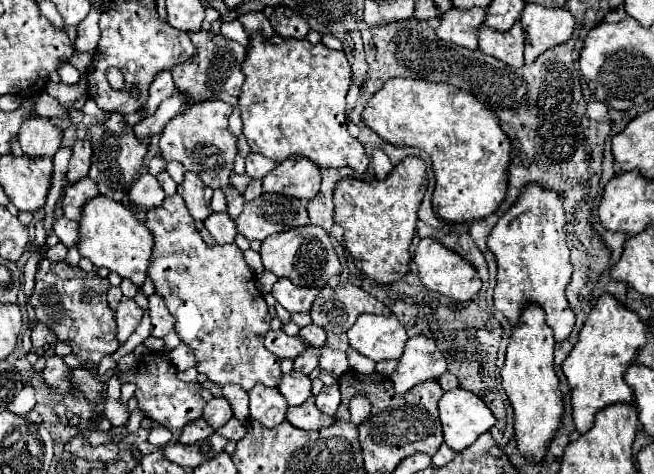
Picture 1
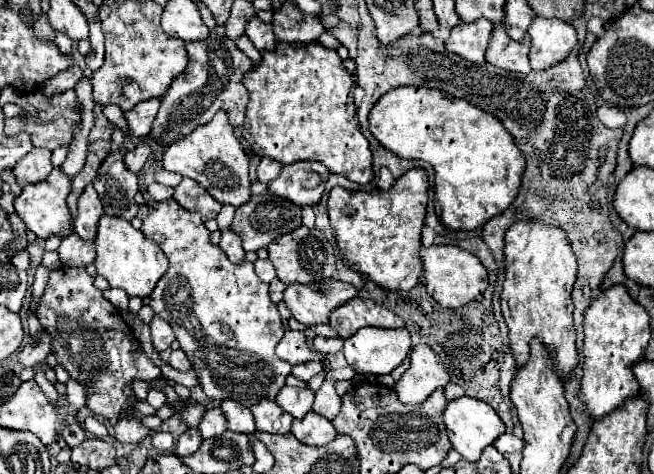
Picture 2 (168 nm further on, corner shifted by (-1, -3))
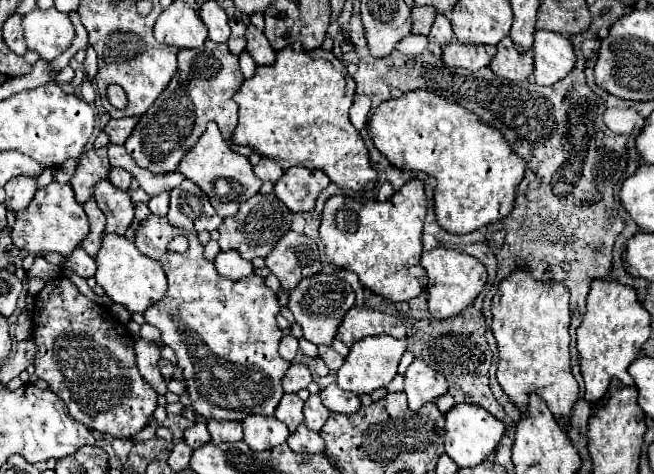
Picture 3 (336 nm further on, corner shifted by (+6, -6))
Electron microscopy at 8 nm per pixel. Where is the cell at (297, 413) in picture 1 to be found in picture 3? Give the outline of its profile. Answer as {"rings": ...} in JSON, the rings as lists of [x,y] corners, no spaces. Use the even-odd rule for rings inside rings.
{"rings":[[[304,423],[298,425],[298,429],[288,437],[288,447],[296,453],[322,453],[324,441],[320,433],[308,429]]]}

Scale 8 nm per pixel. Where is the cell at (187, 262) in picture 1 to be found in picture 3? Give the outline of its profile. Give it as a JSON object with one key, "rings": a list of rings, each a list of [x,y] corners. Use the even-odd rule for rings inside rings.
{"rings":[[[150,213],[144,221],[138,223],[134,245],[148,257],[158,259],[164,267],[168,289],[164,299],[152,303],[144,311],[144,319],[158,327],[162,341],[174,349],[178,359],[178,369],[184,375],[186,391],[192,401],[192,409],[198,411],[204,419],[230,419],[242,421],[248,415],[262,413],[272,415],[280,397],[282,397],[282,375],[290,367],[288,361],[282,361],[278,355],[278,341],[282,339],[282,331],[276,325],[276,315],[280,311],[280,303],[276,293],[264,285],[264,277],[250,275],[238,281],[222,277],[214,263],[204,257],[204,247],[198,239],[196,231],[186,231],[168,221],[168,217],[158,217]],[[186,235],[190,247],[186,253],[168,253],[166,245],[176,237]]]}

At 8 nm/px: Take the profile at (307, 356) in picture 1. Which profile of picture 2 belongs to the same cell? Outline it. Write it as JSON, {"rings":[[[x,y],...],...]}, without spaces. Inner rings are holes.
{"rings":[[[305,362],[305,364],[297,364],[293,366],[291,374],[303,382],[309,382],[317,372],[323,370],[323,364],[321,362]]]}

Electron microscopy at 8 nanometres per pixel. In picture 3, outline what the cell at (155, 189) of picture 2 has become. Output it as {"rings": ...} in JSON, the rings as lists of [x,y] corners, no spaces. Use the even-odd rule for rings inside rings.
{"rings":[[[162,193],[162,195],[156,195],[156,197],[150,197],[148,207],[150,207],[152,213],[166,215],[166,213],[168,213],[168,193]]]}

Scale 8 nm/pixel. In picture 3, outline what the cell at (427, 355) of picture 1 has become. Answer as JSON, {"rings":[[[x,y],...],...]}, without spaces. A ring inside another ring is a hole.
{"rings":[[[414,359],[404,375],[404,393],[408,395],[408,407],[412,411],[420,409],[424,403],[438,399],[446,393],[446,379],[442,373],[428,367],[426,361]]]}

